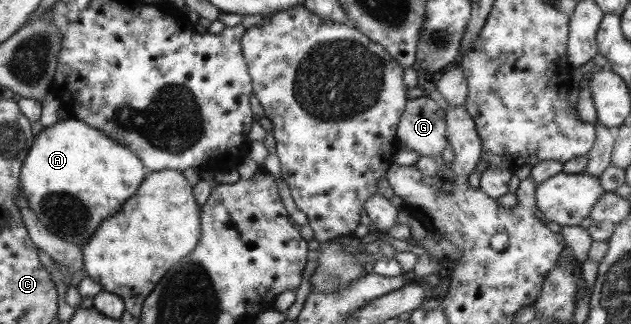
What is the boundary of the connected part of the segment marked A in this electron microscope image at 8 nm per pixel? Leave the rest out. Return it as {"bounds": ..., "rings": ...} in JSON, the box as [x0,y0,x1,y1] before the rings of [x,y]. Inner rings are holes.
{"bounds":[19,118,148,247],"rings":[[[68,118],[35,136],[19,171],[20,188],[29,209],[52,234],[82,247],[104,218],[110,218],[136,192],[148,170],[132,152],[107,135]]]}

